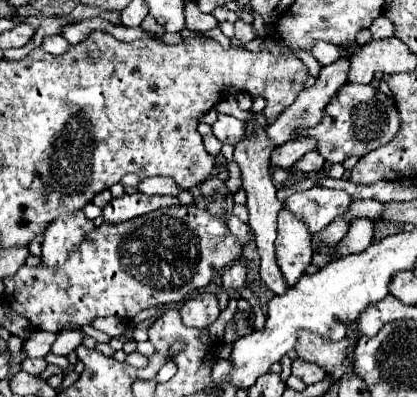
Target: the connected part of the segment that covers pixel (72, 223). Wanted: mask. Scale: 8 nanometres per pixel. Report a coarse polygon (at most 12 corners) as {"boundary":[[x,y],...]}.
{"boundary":[[84,213],[56,217],[44,231],[42,263],[64,265],[94,223]]}

